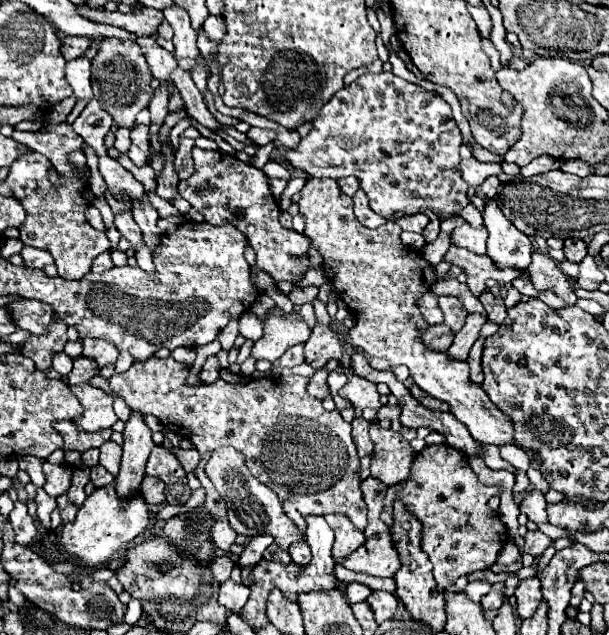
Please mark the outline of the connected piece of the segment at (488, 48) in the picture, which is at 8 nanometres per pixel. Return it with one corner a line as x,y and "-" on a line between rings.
483,38
481,40
481,46
483,46
483,52
491,58
491,68
497,72
501,68
501,62
499,62
499,50
495,48
495,44
489,40
489,38

